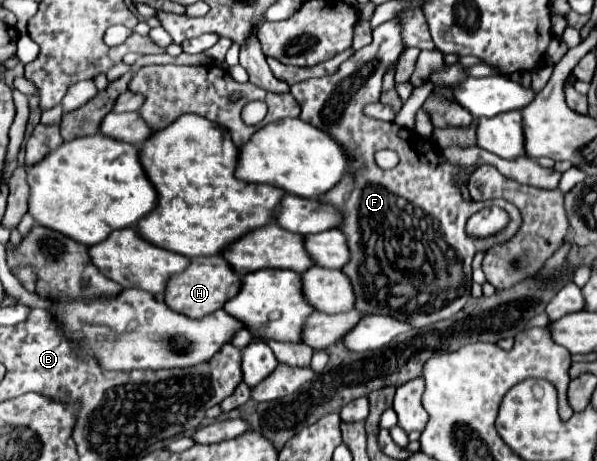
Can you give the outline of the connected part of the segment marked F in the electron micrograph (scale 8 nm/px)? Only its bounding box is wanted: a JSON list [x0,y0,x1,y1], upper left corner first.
[293,20,521,328]

